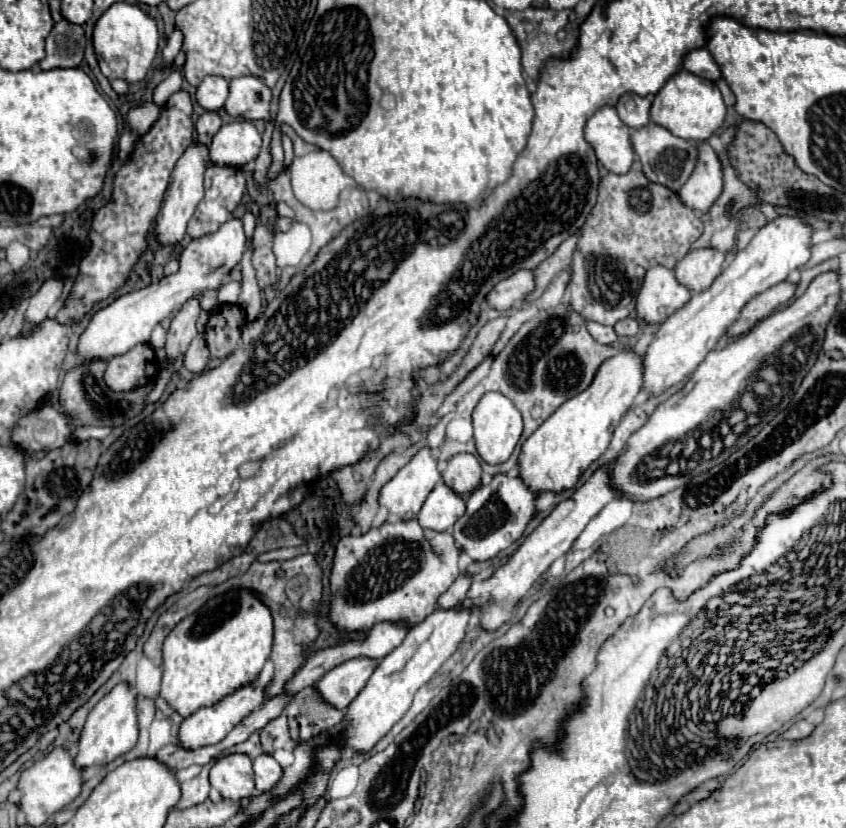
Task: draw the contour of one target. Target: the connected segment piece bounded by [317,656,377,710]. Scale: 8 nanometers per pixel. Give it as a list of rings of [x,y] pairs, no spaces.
[[[365,656],[351,658],[339,664],[337,668],[329,670],[317,682],[317,690],[329,704],[333,704],[339,710],[345,710],[365,688],[375,668],[377,668],[377,660],[373,658],[365,658]]]

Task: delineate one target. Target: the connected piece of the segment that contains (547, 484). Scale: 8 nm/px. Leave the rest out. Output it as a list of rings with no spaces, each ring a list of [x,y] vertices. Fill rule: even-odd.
[[[625,348],[601,364],[593,384],[585,392],[561,404],[523,444],[519,456],[519,476],[533,492],[561,492],[573,488],[579,476],[595,462],[609,446],[619,420],[631,408],[635,396],[643,388],[643,356]]]

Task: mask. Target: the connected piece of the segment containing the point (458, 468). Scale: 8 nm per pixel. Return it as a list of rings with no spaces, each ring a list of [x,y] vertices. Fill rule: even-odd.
[[[457,454],[443,470],[443,482],[459,494],[473,492],[481,484],[481,464],[473,454]]]

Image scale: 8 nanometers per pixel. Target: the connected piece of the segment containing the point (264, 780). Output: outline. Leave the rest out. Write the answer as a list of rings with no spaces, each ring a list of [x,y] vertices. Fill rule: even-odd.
[[[271,754],[257,756],[253,760],[253,770],[255,770],[255,786],[257,786],[257,790],[263,790],[263,792],[273,790],[283,776],[281,766],[277,764],[277,760]]]

